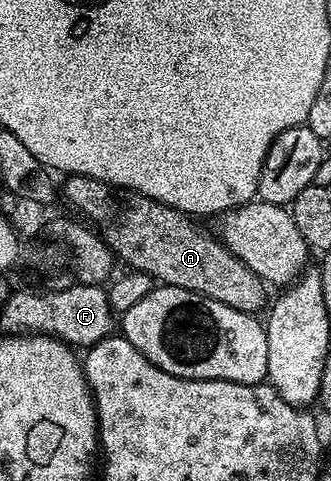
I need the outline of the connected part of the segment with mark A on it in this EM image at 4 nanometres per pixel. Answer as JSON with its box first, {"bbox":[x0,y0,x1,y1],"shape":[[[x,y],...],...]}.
{"bbox":[61,174,268,315],"shape":[[[72,174],[62,180],[61,198],[80,214],[80,219],[94,227],[114,257],[120,263],[128,262],[131,270],[145,272],[164,286],[204,294],[221,304],[229,304],[229,308],[237,308],[237,312],[258,315],[268,305],[268,287],[263,279],[233,256],[212,231],[210,234],[202,230],[192,215],[89,176]]]}

